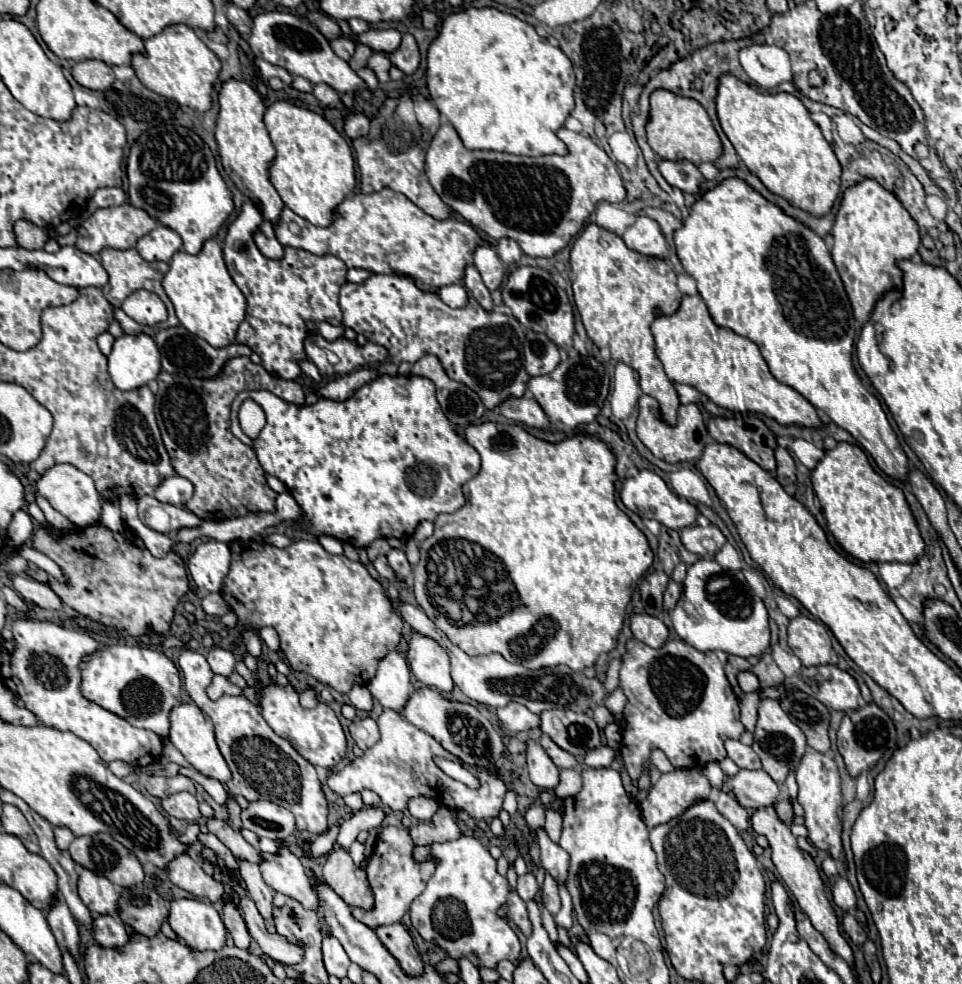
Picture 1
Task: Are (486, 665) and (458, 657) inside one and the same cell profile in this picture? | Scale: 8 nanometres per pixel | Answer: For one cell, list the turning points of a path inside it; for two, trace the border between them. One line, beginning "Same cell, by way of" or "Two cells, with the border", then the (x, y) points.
Same cell, by way of (473, 665)

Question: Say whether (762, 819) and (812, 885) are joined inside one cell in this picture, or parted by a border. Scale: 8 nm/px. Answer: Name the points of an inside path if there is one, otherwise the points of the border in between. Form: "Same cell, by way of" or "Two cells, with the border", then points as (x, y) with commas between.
Same cell, by way of (789, 855)

